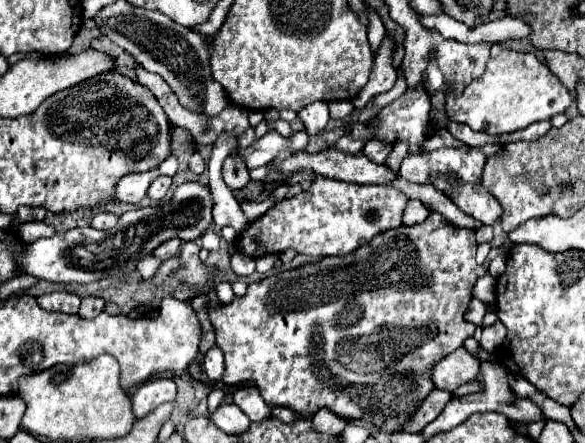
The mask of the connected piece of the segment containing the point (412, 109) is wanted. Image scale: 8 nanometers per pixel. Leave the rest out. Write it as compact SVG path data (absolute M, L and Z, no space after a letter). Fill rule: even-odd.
M417 87L417 89L407 89L399 99L395 99L393 103L389 103L389 105L385 105L385 107L381 109L377 127L367 127L365 123L355 123L355 125L349 125L349 127L347 127L347 133L353 135L355 139L359 139L359 137L383 139L383 141L387 141L389 145L407 141L407 143L409 143L409 151L421 151L419 143L427 137L425 129L429 127L429 109L431 109L431 103L429 103L429 95L427 95L425 89L421 89L421 87Z

